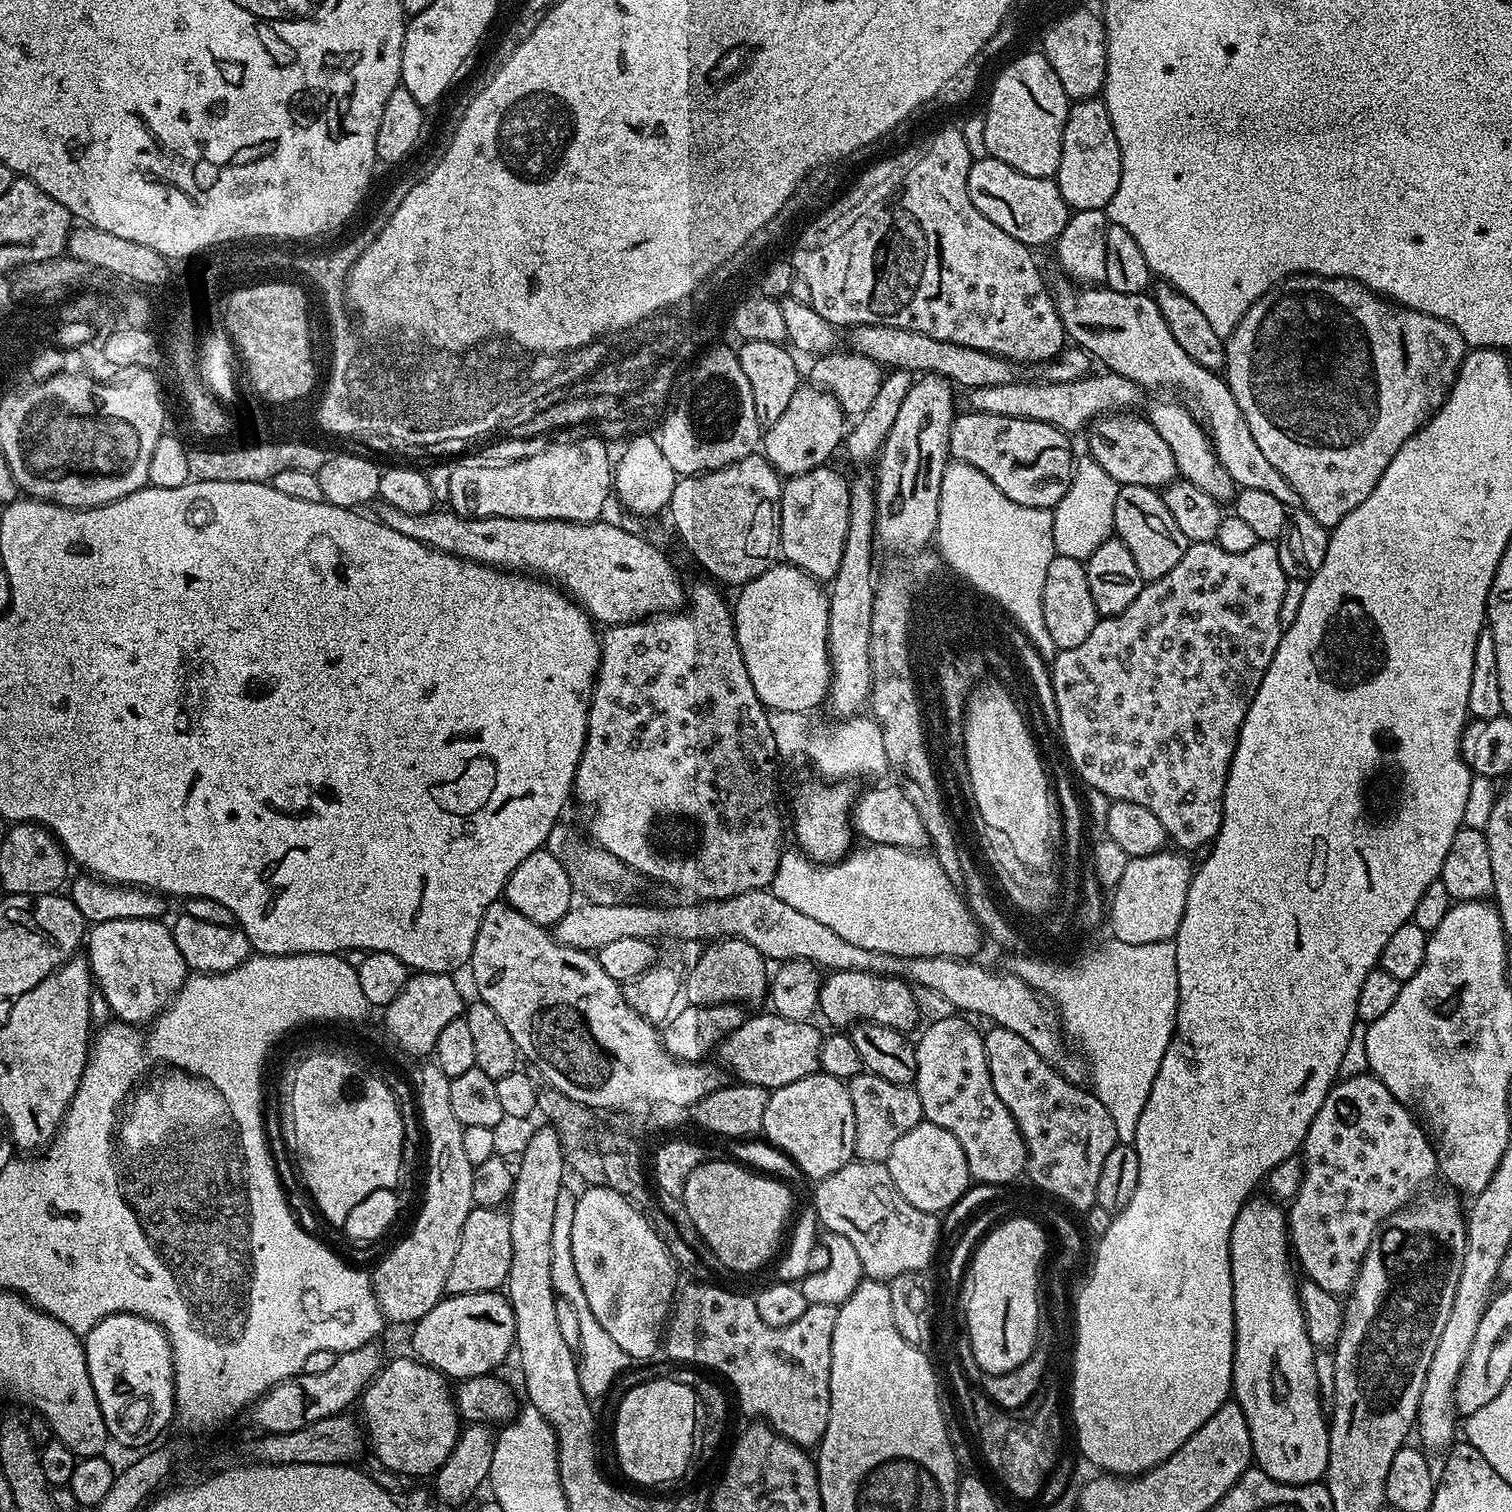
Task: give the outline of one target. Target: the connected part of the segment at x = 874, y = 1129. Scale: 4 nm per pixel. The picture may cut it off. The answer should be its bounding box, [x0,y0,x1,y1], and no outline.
[847,1070,924,1161]

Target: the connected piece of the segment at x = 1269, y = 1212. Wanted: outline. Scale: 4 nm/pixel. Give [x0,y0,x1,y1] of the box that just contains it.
[1230,1194,1330,1484]

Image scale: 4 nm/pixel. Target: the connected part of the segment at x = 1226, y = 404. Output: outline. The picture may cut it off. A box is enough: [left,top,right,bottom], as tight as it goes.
[1054,283,1300,506]

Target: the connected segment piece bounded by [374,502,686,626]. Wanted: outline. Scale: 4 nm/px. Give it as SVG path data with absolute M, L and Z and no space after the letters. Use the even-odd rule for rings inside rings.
M383 502L375 505L375 519L381 524L406 534L418 542L449 552L463 560L476 560L501 570L511 570L516 574L532 573L549 582L555 582L567 592L597 625L631 624L633 620L646 620L665 612L679 612L686 603L686 584L678 569L666 553L655 548L648 540L643 540L636 532L627 532L616 524L607 524L607 519L592 520L588 524L575 524L569 520L523 520L522 518L498 518L497 516L478 516L469 518L445 510L433 510L422 514L406 514L398 506Z

